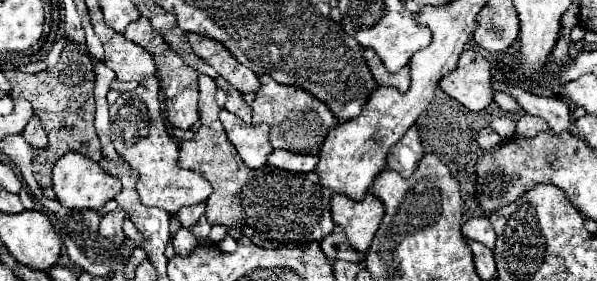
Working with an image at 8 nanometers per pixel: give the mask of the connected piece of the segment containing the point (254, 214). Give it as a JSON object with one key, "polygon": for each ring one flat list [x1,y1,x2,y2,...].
{"polygon":[[201,74,199,76,199,110,201,110,201,128,195,132,193,140,187,140,181,144,181,156,179,164,183,168,191,168,197,172,203,172,203,176,211,182,213,194,207,198,207,220,209,224,221,224,227,228,227,234,239,240,241,236,251,238,257,246,263,248,293,248,297,244,313,242,313,240,323,240,331,230,333,230,333,220,329,214,329,200,331,192,319,184,317,172,307,172,307,174,293,174,275,166,263,166,257,170,247,168,241,158,237,156,237,150,225,136,225,128,219,122,219,106,215,102,215,92,217,84,213,78]]}

